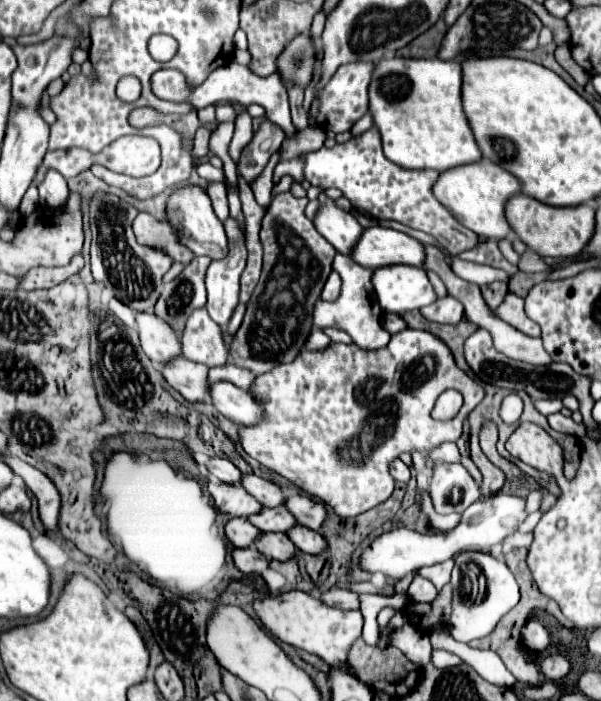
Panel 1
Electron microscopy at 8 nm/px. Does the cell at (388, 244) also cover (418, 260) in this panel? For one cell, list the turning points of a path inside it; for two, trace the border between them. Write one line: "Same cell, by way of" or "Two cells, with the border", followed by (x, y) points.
Same cell, by way of (397, 252)

